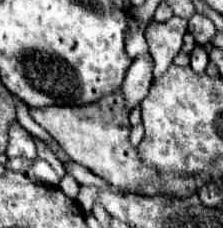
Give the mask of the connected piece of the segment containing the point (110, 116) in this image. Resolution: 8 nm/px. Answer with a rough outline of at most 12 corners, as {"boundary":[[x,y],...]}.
{"boundary":[[123,93],[29,107],[79,165],[115,187],[153,181],[187,197],[205,181],[159,175],[129,143]]}

